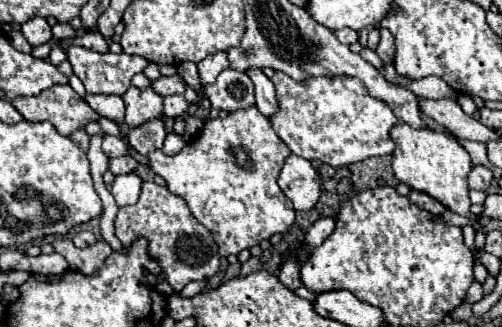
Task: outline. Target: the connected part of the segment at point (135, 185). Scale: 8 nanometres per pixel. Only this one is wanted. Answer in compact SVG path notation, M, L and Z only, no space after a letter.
M122 174L122 176L116 176L110 192L118 206L128 206L138 200L140 186L142 186L142 180L136 174Z

